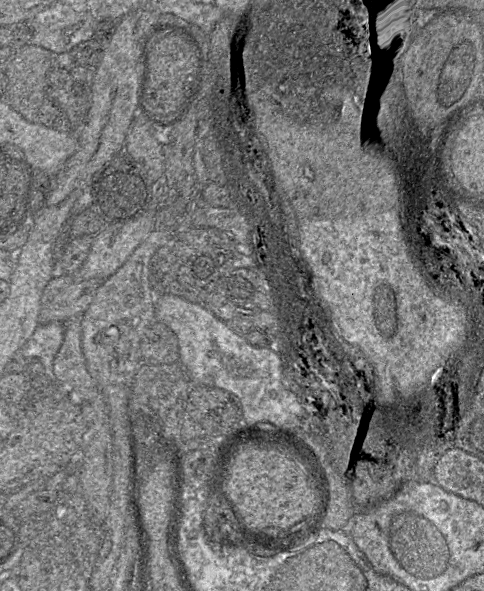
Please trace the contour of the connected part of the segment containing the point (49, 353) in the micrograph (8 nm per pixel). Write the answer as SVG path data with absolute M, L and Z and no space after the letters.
M64 322L39 324L21 347L23 357L36 358L42 362L45 373L53 376L53 362L64 339Z

